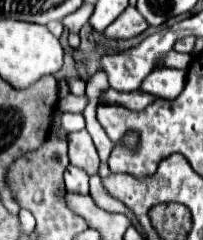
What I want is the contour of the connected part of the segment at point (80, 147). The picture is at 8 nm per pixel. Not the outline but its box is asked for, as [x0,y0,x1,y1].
[68,130,100,176]

